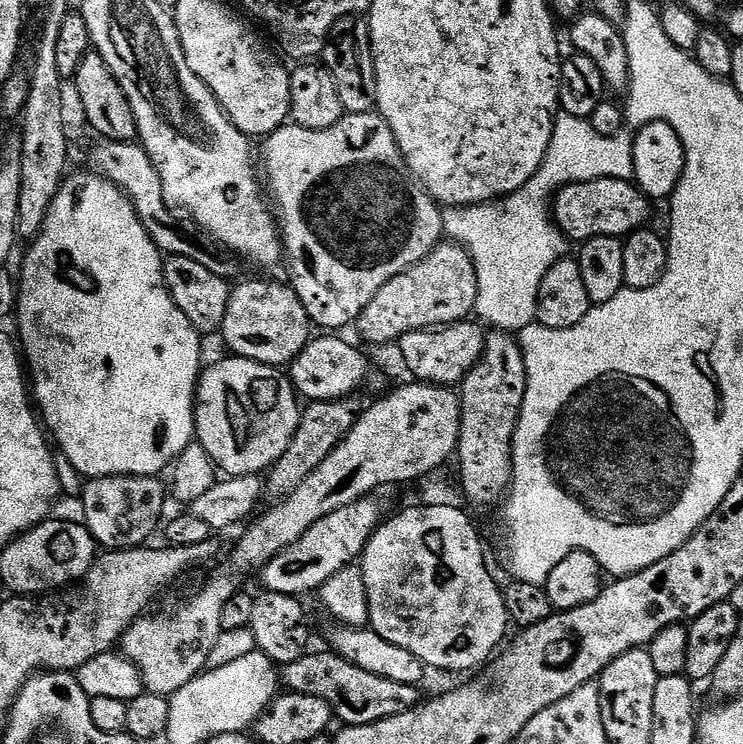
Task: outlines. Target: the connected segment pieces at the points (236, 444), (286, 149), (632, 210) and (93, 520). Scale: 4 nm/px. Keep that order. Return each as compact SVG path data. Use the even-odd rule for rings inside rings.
M237 355L228 359L232 360L220 360L203 369L196 385L194 436L206 450L206 454L210 454L212 463L221 473L228 476L256 476L271 468L278 458L282 458L286 446L290 446L300 425L302 404L291 379L285 373L283 376L279 367L244 360Z
M375 111L346 114L337 124L326 130L306 130L299 128L297 124L288 122L284 127L277 128L275 132L270 133L263 144L264 149L261 152L259 149L258 152L258 164L262 169L262 180L266 185L267 195L270 200L270 195L272 195L272 200L276 203L274 219L278 225L286 264L288 260L288 268L292 271L290 287L298 294L309 321L315 327L317 324L320 330L340 330L336 328L344 328L348 323L349 327L353 322L359 320L364 313L365 306L370 302L370 298L374 298L374 294L378 294L378 290L382 286L386 286L386 282L390 282L390 278L402 274L407 268L414 266L422 258L426 258L435 250L436 245L441 243L444 236L444 217L441 205L429 196L428 191L419 182L412 183L413 185L408 184L410 173L400 153L398 142L394 138L390 126Z
M598 178L581 184L567 184L554 197L550 212L554 223L569 241L593 240L599 236L626 238L649 223L650 201L632 180Z
M97 476L89 479L82 491L86 518L84 527L95 538L97 545L104 550L123 550L126 548L138 548L149 543L148 540L161 527L164 516L164 492L166 496L166 484L163 479L155 476Z

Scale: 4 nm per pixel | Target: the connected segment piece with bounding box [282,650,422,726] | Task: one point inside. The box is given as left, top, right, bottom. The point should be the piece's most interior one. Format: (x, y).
(356, 697)

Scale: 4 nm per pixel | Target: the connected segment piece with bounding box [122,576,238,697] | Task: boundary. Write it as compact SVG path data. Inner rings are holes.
M220 576L217 580L210 581L194 600L173 616L144 614L124 631L123 655L136 665L147 691L171 697L172 693L186 686L186 682L190 682L209 667L208 659L211 658L216 643L222 639L222 606L230 602L237 590L237 585L232 585L230 577Z

